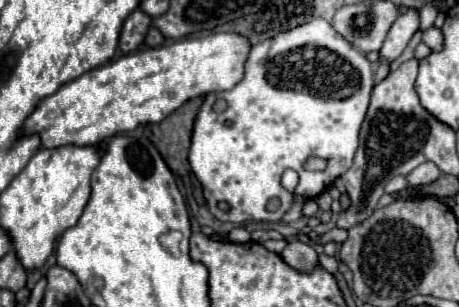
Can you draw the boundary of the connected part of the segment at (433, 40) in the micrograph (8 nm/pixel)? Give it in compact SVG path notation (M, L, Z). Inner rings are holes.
M432 26L432 28L424 30L422 40L424 40L426 46L432 46L432 50L440 50L442 48L442 32L440 32L440 28Z

